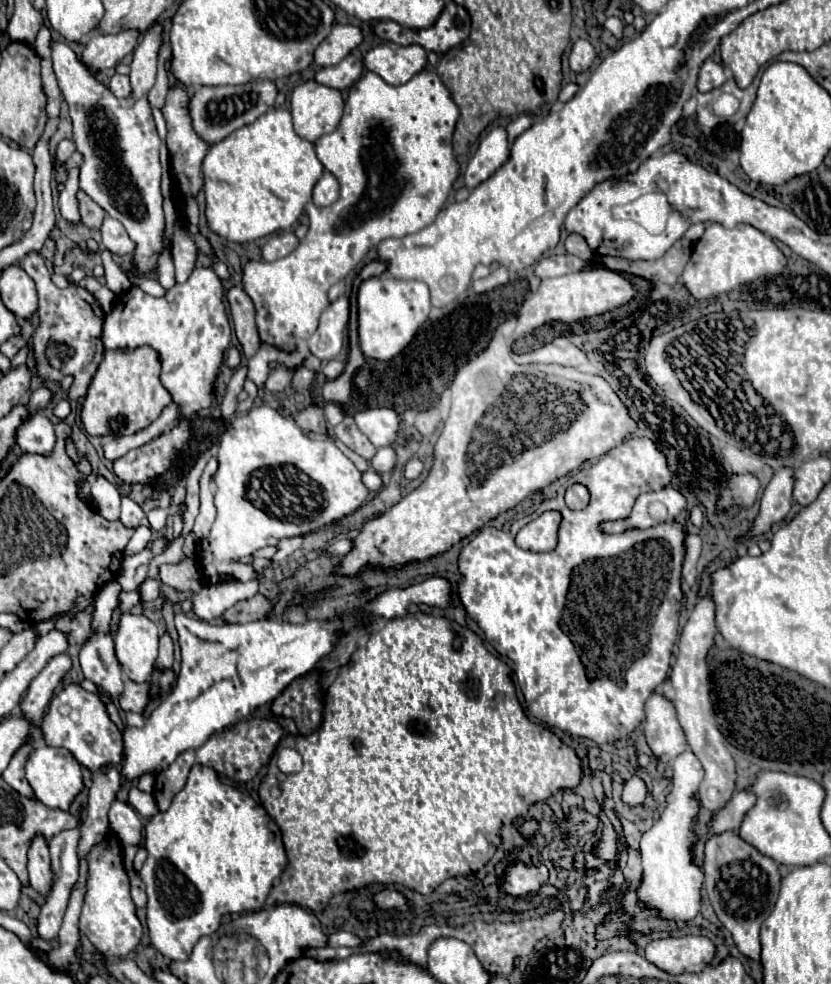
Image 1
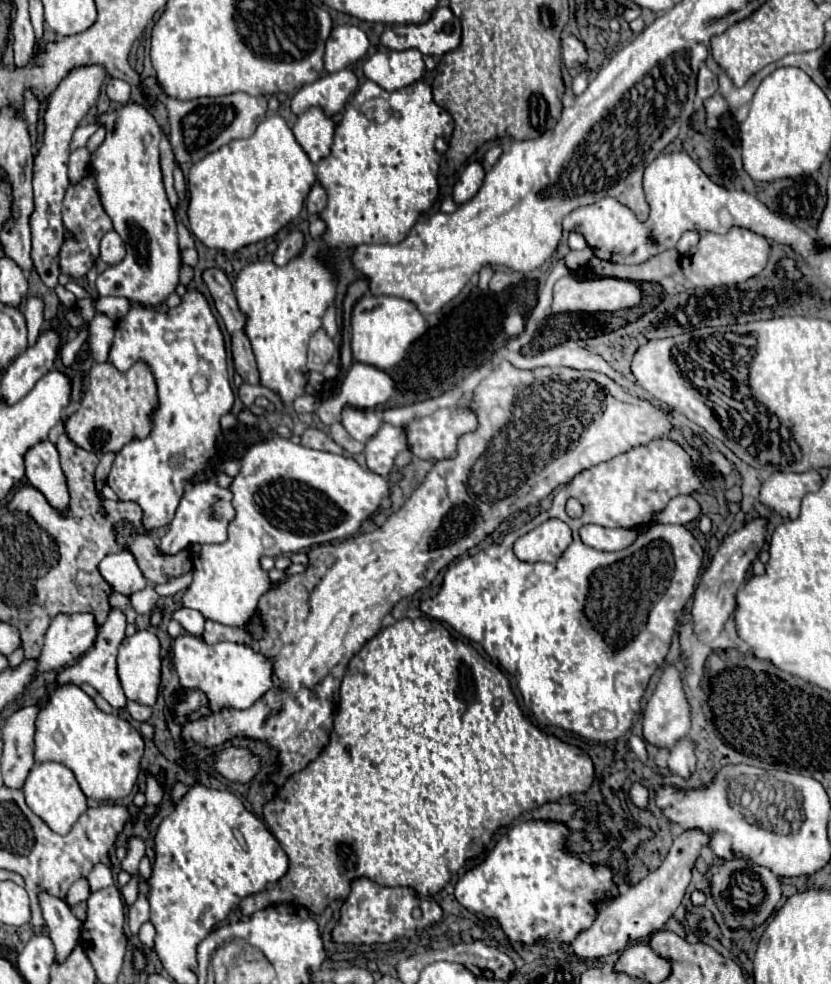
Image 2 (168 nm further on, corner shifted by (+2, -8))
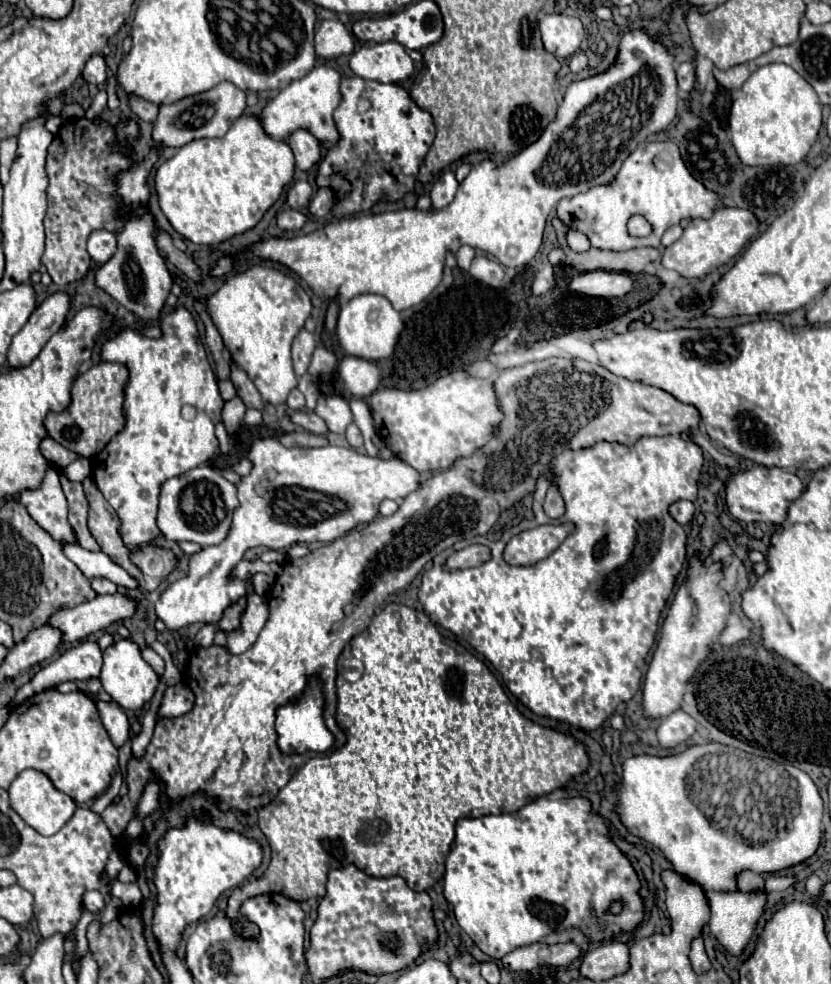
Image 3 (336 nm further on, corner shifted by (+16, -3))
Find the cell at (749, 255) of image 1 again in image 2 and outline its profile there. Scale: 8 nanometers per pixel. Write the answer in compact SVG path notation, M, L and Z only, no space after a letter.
M734 226L726 234L704 232L692 254L682 256L682 272L694 286L702 288L740 284L764 270L768 254L770 254L770 240L748 228Z

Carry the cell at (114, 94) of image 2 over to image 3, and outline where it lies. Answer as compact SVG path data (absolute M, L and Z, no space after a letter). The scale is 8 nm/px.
M102 55L90 57L90 61L86 63L86 67L82 71L82 77L88 83L94 83L94 85L104 85L106 83L106 63L104 63Z

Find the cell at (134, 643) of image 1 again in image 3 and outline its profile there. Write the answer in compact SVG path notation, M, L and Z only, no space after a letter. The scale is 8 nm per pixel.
M118 639L116 643L112 643L110 647L104 649L104 667L100 673L100 681L102 687L106 689L106 693L122 707L122 709L142 709L146 703L150 703L150 699L156 693L158 687L158 677L154 673L154 669L142 659L142 651L140 647L130 641L130 639Z

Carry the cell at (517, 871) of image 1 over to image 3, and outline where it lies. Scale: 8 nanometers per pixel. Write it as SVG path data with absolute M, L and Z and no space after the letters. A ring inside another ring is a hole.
M540 797L514 813L460 819L444 873L444 897L454 907L458 925L486 955L496 959L532 943L576 941L584 947L588 941L606 941L634 929L644 917L638 887L638 875L612 843L606 819L592 815L590 801L582 797L556 801ZM616 899L624 901L624 909L620 915L610 915L608 907Z

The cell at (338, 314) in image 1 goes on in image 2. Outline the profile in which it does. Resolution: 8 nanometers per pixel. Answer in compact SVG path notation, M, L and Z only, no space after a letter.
M320 328L312 338L310 338L310 346L308 346L308 370L316 370L322 372L324 366L330 362L332 354L334 354L334 342L332 338Z

